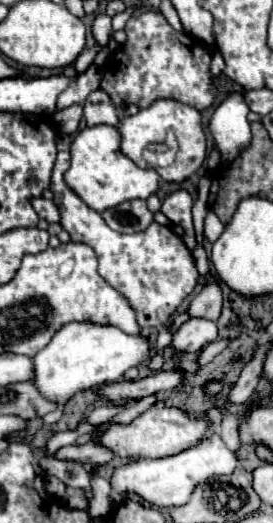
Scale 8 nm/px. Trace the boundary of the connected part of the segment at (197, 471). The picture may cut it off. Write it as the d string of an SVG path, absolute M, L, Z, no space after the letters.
M215 432L207 438L203 438L197 446L191 446L179 454L173 454L173 456L167 456L167 458L157 458L157 460L135 460L135 462L129 462L121 468L115 470L113 478L111 478L111 486L113 486L113 492L111 492L111 500L113 500L113 506L123 502L127 492L129 494L137 494L141 498L145 498L147 502L151 502L153 506L183 506L189 496L193 494L195 486L201 484L201 482L207 482L209 478L213 476L223 476L223 474L231 474L239 464L239 454L229 450L225 446L225 442L221 440L221 436Z

